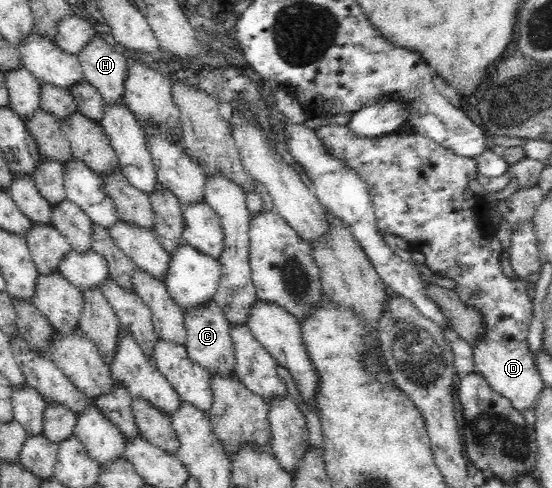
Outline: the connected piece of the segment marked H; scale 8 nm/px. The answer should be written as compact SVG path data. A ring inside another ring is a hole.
M96 34L77 58L86 81L100 92L104 102L122 103L124 82L128 76L126 53Z

